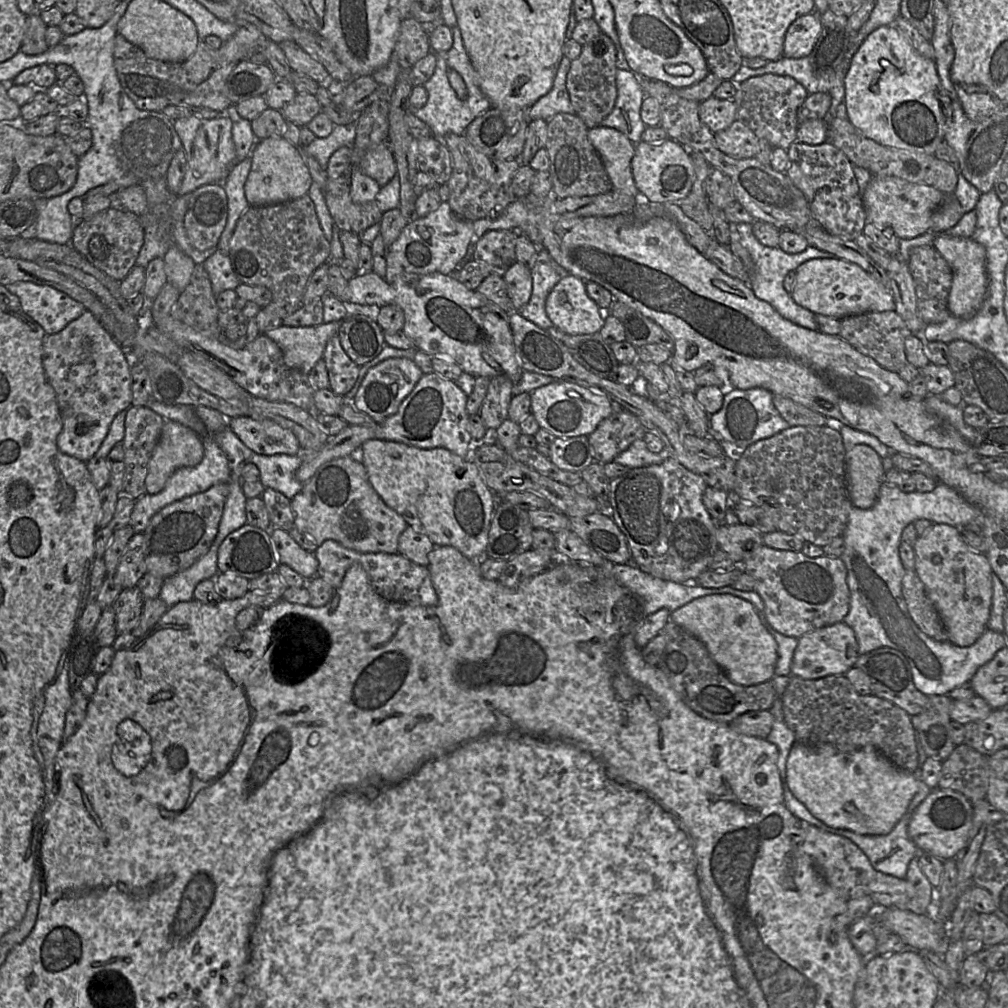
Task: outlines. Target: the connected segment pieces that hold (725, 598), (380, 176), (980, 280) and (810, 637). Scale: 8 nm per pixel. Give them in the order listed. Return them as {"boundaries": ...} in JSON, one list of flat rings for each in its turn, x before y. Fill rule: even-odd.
{"boundaries":[[[731,594,699,597,670,613,670,621,700,640,733,683,750,686,774,677,777,642,749,601]],[[386,143,371,146,359,163,361,170,382,187,397,173,393,154]],[[939,233,933,240,934,249,952,269,952,284,947,299,949,312,960,318,970,318,980,309,987,292,986,249,972,238,954,237]],[[844,621,824,626,798,638,791,675,802,679,819,679,828,675,845,675,858,659,858,643,854,630]]]}

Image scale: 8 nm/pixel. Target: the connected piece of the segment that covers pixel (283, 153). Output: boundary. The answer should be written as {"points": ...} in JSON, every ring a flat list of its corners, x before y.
{"points":[[269,137,258,140,253,153,252,164,244,190,249,206,266,206,288,202,306,195,312,178,299,148,283,137]]}

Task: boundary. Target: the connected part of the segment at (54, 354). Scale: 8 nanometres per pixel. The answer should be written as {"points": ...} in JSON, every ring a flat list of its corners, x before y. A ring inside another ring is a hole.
{"points":[[84,311,61,331,43,340,42,364,53,387,62,418,62,430,57,437,58,449,69,456,87,462,98,451,115,416,132,406,131,360,122,348,89,311]]}

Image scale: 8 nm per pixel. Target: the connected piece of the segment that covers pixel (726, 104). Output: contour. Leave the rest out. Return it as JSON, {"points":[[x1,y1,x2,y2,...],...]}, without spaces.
{"points":[[710,97,699,103,699,118,713,133,728,128,737,120,737,107,733,99]]}

